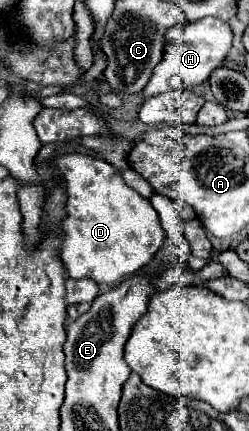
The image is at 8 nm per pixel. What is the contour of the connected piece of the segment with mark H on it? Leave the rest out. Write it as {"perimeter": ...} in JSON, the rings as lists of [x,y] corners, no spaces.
{"perimeter":[[[205,16],[201,20],[183,22],[183,24],[169,28],[169,32],[165,32],[165,40],[167,40],[167,44],[163,48],[163,60],[155,66],[155,72],[143,90],[145,98],[157,96],[157,94],[163,94],[169,90],[181,90],[181,88],[189,90],[193,86],[207,82],[211,72],[215,68],[219,68],[223,64],[225,56],[229,54],[229,48],[233,42],[233,32],[227,22],[213,18],[213,16]]]}

